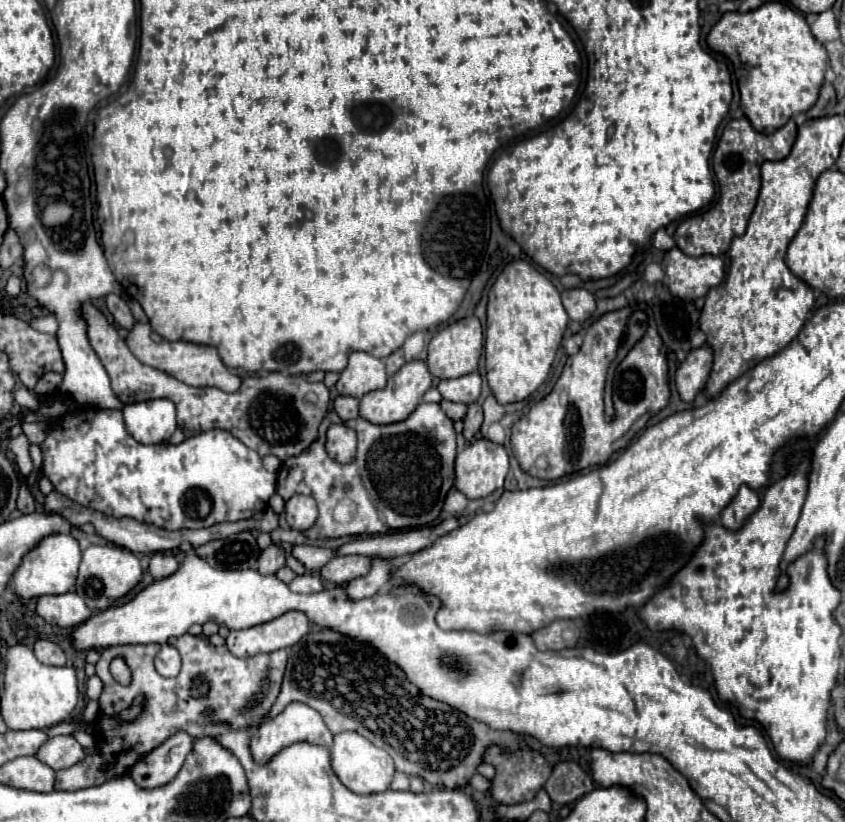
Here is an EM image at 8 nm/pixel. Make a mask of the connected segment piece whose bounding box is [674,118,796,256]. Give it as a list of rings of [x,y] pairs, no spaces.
[[[738,118],[726,124],[718,146],[714,150],[712,168],[720,186],[720,198],[714,208],[704,214],[690,215],[690,220],[682,220],[674,232],[676,246],[688,256],[702,254],[724,254],[730,248],[734,236],[744,234],[750,214],[756,206],[756,198],[760,192],[760,166],[768,160],[782,160],[790,154],[790,148],[796,140],[796,124],[788,120],[774,134],[754,132],[752,124],[746,118]]]

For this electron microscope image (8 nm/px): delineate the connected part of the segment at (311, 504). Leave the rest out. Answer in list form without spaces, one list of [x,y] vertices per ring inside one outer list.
[[[294,494],[286,500],[286,522],[294,530],[308,530],[318,516],[318,508],[314,498],[306,494]]]

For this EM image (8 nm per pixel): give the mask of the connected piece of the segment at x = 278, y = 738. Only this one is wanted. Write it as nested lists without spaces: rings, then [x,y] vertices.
[[[292,702],[290,706],[284,708],[284,712],[280,712],[278,716],[270,718],[270,720],[264,720],[256,732],[256,736],[252,738],[250,742],[250,748],[252,748],[252,756],[256,762],[264,764],[268,762],[274,754],[278,754],[282,748],[294,744],[294,742],[312,742],[312,744],[318,744],[318,746],[332,746],[332,734],[330,734],[330,728],[326,726],[324,718],[310,706],[302,704],[302,702]]]

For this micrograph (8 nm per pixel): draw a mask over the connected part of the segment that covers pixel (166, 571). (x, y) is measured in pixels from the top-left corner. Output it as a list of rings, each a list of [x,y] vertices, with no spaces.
[[[156,552],[150,556],[150,562],[148,562],[148,572],[154,580],[160,580],[160,578],[166,578],[170,576],[174,570],[178,568],[178,562],[172,554],[166,554],[166,552]]]

